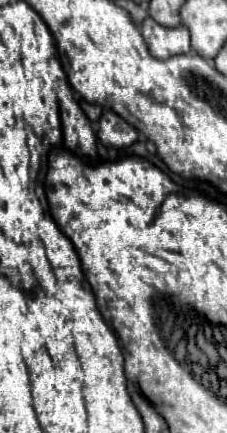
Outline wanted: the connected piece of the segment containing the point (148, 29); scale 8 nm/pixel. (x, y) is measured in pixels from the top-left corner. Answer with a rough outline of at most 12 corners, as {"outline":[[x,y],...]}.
{"outline":[[147,17],[141,33],[157,59],[191,53],[183,25],[169,29]]}

